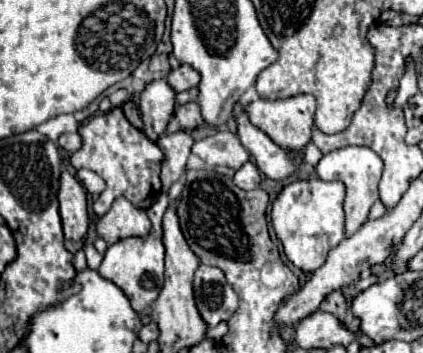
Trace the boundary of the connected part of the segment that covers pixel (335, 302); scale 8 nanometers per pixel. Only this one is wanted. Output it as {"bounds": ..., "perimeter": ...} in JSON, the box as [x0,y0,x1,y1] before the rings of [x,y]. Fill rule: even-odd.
{"bounds":[320,291,348,325],"perimeter":[[[332,291],[332,293],[322,301],[320,309],[322,309],[322,311],[328,311],[328,313],[332,313],[332,315],[336,315],[336,317],[340,319],[340,323],[344,325],[346,315],[348,315],[348,303],[346,303],[342,291]]]}

